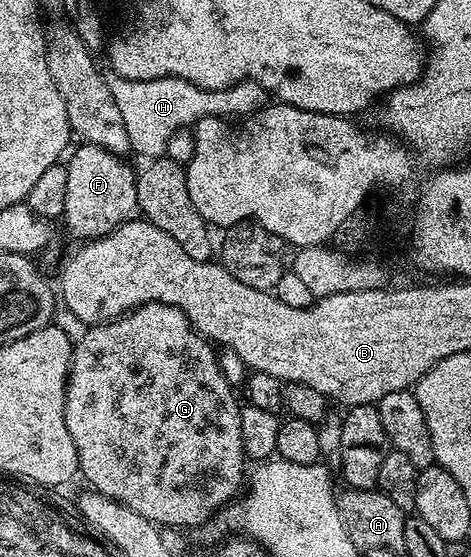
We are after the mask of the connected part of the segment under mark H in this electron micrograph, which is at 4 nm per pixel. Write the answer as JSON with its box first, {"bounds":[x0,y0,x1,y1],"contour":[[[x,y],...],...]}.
{"bounds":[103,73,269,160],"contour":[[[117,73],[105,74],[103,80],[110,94],[117,101],[118,110],[125,121],[126,132],[132,149],[146,160],[163,157],[166,144],[174,132],[189,129],[204,118],[245,118],[269,105],[268,90],[257,81],[240,81],[230,88],[202,89],[186,80],[164,77],[152,81],[126,80]]]}

